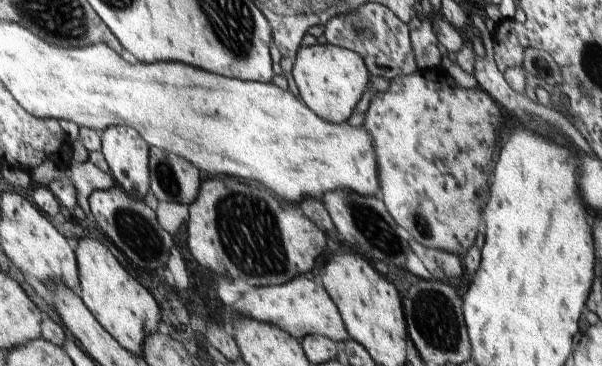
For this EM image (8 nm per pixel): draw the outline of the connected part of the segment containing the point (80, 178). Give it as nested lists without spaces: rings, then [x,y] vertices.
[[[89,160],[73,161],[66,172],[66,176],[73,186],[77,203],[86,215],[86,222],[94,222],[89,197],[95,190],[108,190],[116,185],[113,176],[111,173],[103,173]]]

